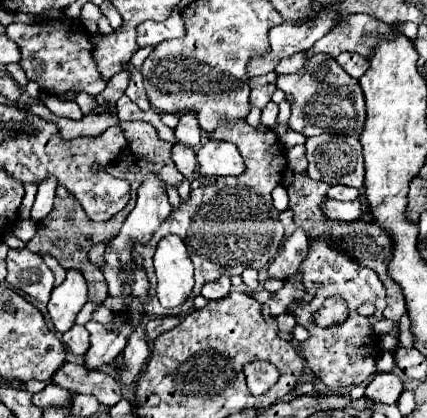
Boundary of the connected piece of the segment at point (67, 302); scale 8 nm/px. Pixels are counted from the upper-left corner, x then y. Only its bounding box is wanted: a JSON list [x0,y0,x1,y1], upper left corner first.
[47,270,87,332]

